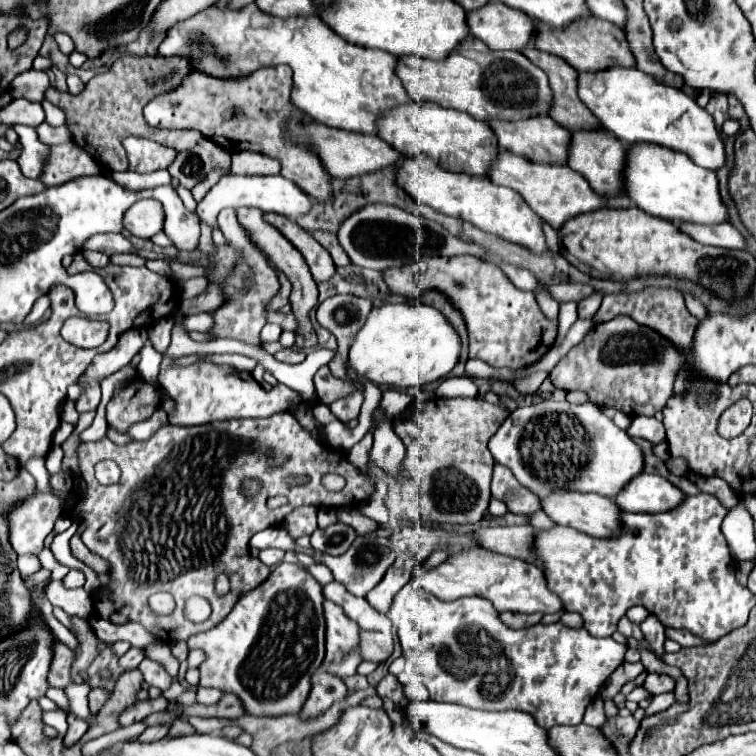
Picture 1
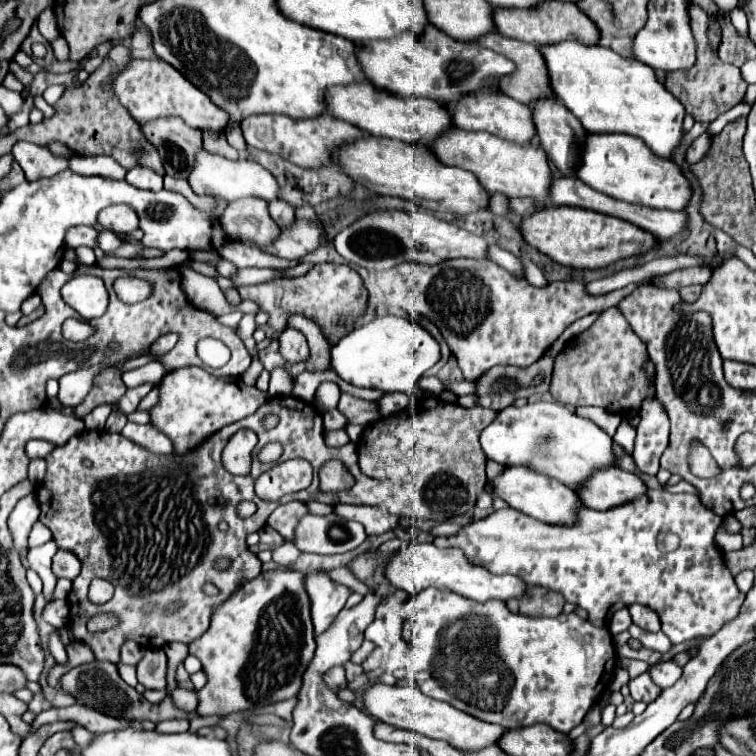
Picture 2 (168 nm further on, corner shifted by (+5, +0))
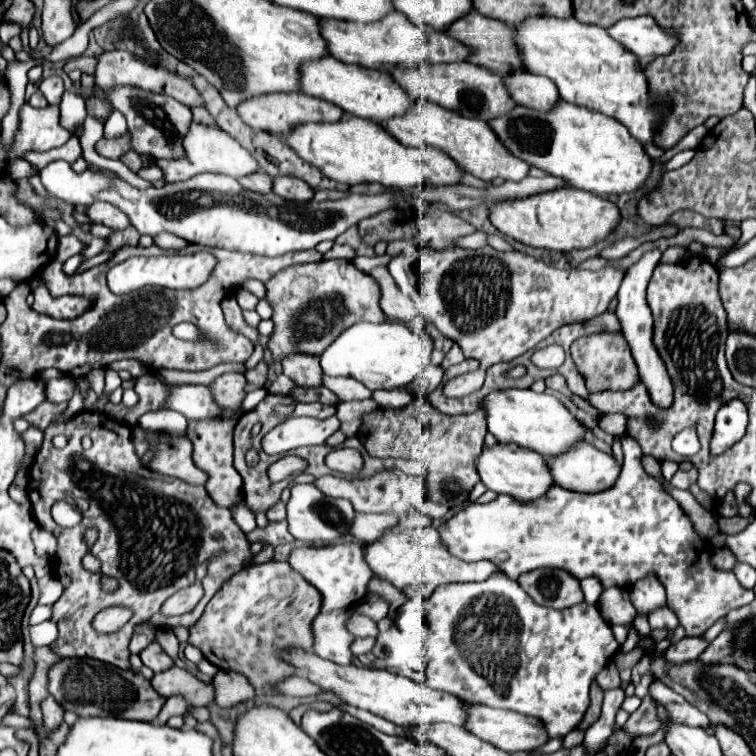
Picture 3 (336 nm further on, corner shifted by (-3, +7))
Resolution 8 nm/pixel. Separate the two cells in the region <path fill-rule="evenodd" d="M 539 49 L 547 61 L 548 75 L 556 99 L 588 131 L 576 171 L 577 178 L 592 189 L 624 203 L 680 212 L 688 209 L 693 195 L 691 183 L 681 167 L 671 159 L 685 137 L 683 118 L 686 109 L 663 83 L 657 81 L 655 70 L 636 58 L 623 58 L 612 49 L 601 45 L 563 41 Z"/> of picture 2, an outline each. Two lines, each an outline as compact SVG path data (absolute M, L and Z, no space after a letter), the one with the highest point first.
M563 41L556 45L539 47L547 61L548 75L551 79L552 91L576 119L583 124L588 134L592 133L624 133L641 138L653 153L660 157L671 158L679 149L685 133L683 121L686 109L663 83L656 79L655 70L640 63L636 58L623 58L617 52L601 45L582 45L574 41Z
M624 133L588 134L576 174L582 183L602 194L653 209L684 212L693 195L691 183L675 161L656 155L641 138Z

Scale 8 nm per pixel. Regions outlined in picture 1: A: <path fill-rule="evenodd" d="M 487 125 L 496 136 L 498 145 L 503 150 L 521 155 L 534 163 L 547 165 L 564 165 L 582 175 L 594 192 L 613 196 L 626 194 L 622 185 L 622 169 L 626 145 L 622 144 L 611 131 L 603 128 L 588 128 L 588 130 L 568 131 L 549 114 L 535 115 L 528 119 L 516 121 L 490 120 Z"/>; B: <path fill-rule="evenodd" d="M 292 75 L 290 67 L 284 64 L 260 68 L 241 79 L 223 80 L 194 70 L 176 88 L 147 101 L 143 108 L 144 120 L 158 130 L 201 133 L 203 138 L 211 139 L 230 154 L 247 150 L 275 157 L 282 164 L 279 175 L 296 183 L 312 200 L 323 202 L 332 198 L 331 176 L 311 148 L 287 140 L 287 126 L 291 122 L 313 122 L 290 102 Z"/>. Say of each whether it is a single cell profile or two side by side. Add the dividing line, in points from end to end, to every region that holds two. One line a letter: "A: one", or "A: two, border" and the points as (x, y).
A: two, border (571, 132), (567, 142), (565, 160), (567, 165)
B: one

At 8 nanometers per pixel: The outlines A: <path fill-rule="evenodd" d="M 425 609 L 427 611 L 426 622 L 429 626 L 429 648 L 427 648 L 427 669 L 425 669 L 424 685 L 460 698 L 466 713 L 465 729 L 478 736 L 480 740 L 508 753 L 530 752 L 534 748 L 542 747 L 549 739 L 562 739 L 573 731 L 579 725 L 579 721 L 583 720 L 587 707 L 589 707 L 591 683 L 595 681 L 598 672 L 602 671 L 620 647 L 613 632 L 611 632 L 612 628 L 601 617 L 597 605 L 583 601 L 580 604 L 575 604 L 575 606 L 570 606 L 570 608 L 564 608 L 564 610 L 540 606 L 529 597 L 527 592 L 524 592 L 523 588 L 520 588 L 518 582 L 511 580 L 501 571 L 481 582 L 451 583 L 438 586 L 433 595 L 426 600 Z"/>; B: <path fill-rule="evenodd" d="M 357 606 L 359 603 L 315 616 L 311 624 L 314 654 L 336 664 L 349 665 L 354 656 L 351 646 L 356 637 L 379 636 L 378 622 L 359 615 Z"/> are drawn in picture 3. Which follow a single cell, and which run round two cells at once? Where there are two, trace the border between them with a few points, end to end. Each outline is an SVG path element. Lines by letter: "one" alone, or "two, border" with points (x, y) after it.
A: two, border (462, 701), (482, 702), (491, 707), (511, 709), (530, 715), (542, 724), (549, 738)
B: two, border (358, 615), (355, 614), (347, 622), (347, 628), (355, 637)

